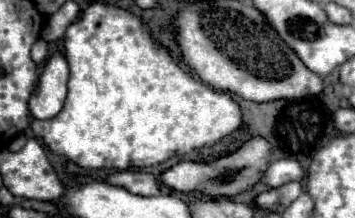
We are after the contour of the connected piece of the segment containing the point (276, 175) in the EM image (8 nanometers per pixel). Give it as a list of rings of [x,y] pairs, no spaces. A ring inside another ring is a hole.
[[[272,160],[272,164],[268,166],[262,182],[268,184],[270,188],[278,188],[290,180],[296,180],[296,182],[302,182],[304,178],[304,170],[300,166],[298,160]]]

